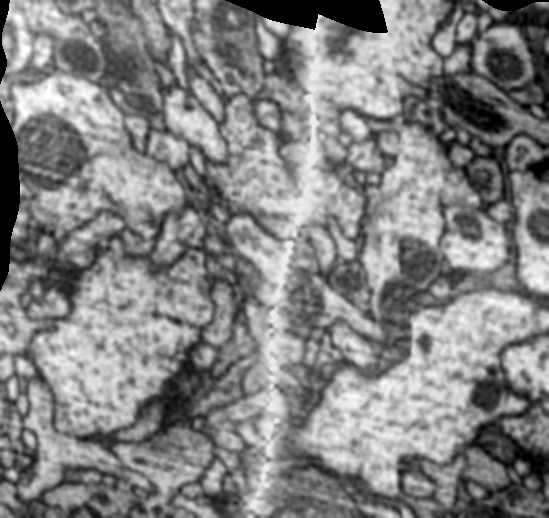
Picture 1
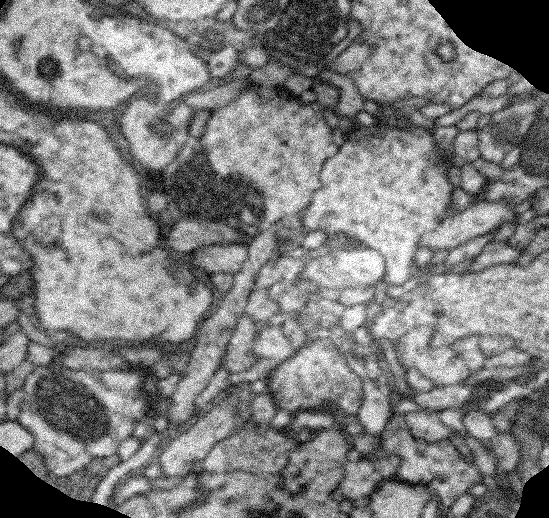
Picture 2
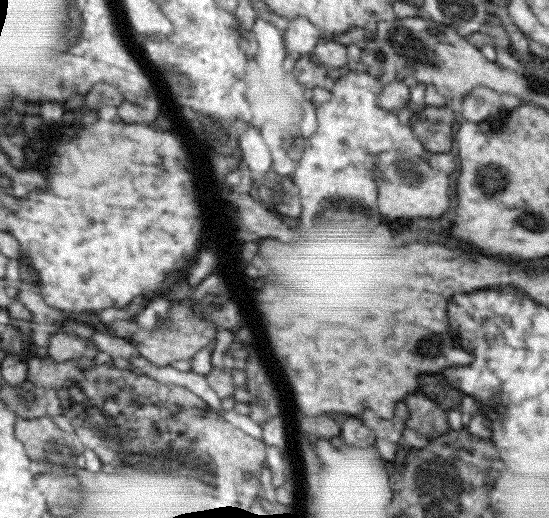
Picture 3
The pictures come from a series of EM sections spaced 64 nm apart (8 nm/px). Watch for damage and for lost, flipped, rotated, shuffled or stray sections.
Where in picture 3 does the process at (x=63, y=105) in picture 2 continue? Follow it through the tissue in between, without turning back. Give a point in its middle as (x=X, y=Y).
(x=533, y=189)

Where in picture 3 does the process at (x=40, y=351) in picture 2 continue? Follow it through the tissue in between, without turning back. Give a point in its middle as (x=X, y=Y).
(x=355, y=434)

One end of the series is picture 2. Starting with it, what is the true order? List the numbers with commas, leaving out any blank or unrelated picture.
2, 1, 3

